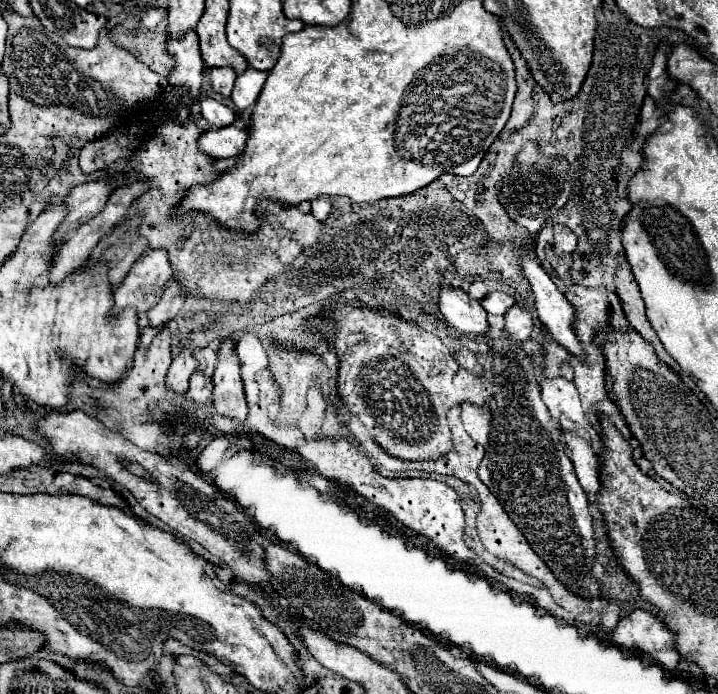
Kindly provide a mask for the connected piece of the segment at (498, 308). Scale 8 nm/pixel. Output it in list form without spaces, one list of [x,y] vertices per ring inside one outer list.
[[[501,291],[489,293],[489,295],[481,301],[481,305],[483,305],[483,309],[485,309],[487,313],[501,313],[501,315],[505,315],[505,311],[507,311],[509,307],[513,307],[515,303],[517,303],[517,301],[515,301],[513,295],[501,293]]]

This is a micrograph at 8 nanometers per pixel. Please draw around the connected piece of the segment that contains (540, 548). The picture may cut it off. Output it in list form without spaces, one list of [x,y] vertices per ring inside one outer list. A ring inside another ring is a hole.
[[[507,335],[491,337],[489,347],[491,347],[489,355],[493,357],[493,387],[495,387],[493,399],[489,403],[493,411],[493,423],[491,423],[493,427],[489,435],[491,443],[487,445],[485,457],[479,465],[479,477],[497,497],[497,501],[503,505],[511,521],[525,535],[531,549],[547,563],[555,579],[583,599],[599,599],[601,597],[599,583],[591,571],[595,561],[595,557],[591,559],[591,555],[595,555],[595,537],[591,527],[587,493],[583,491],[575,475],[567,445],[563,441],[563,433],[551,423],[551,413],[547,405],[541,401],[535,363],[523,351],[521,341],[513,341]]]

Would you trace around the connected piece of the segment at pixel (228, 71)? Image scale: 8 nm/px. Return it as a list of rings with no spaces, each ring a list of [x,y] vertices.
[[[213,67],[213,69],[209,71],[209,75],[211,75],[211,81],[213,81],[213,89],[215,89],[217,93],[229,97],[231,91],[233,91],[235,77],[237,77],[235,71],[233,71],[233,67]]]

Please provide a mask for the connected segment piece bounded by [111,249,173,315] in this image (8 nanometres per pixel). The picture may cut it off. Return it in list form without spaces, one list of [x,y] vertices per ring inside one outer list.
[[[153,249],[153,251],[145,253],[131,267],[125,281],[115,289],[115,311],[111,311],[111,313],[117,315],[117,311],[121,311],[123,307],[129,307],[129,305],[133,305],[137,309],[137,313],[145,313],[145,311],[153,309],[161,301],[161,295],[165,291],[165,283],[171,277],[173,277],[173,269],[171,269],[171,263],[169,263],[165,249]]]

